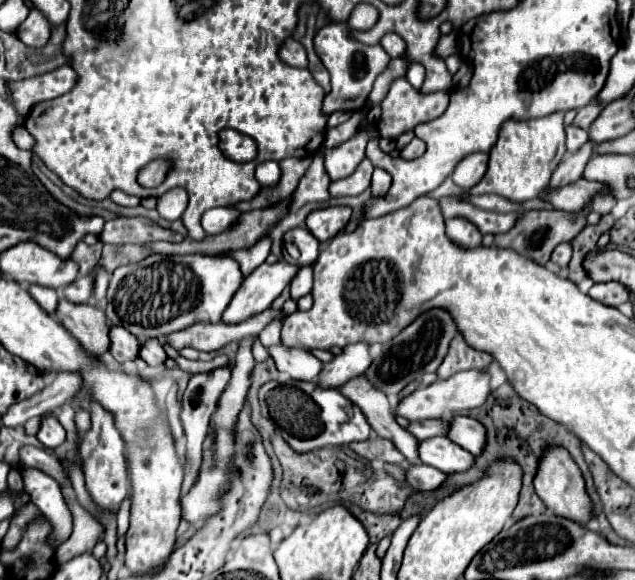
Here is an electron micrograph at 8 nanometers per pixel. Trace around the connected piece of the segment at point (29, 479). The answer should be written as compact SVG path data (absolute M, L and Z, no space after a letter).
M23 468L21 476L25 484L23 490L53 524L53 530L49 534L49 544L55 550L63 544L63 530L71 530L71 512L63 504L61 490L51 476L45 476L45 472L37 468Z

